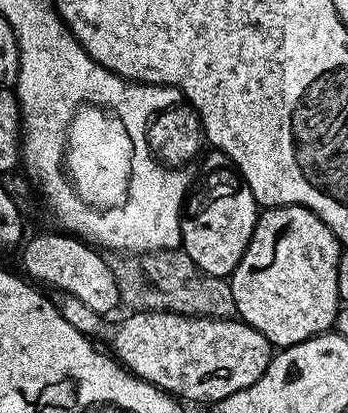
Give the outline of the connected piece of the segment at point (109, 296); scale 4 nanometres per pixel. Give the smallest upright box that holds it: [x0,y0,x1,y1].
[20,231,120,315]

